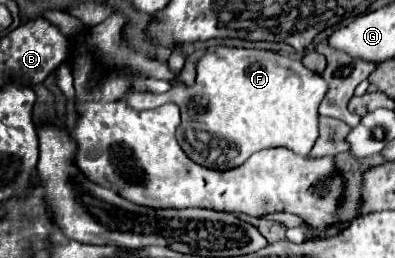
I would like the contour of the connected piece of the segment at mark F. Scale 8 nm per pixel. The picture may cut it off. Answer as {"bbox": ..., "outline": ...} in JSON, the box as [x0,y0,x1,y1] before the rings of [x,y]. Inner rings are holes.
{"bbox":[129,46,327,170],"outline":[[[217,46],[209,48],[195,64],[197,68],[197,80],[195,86],[175,86],[175,72],[169,70],[167,62],[153,60],[141,52],[133,52],[139,56],[137,66],[145,68],[151,72],[151,76],[159,76],[169,80],[173,86],[165,94],[157,94],[153,102],[153,94],[131,94],[129,104],[135,110],[149,110],[155,106],[161,106],[165,102],[175,102],[181,108],[181,124],[177,130],[177,142],[183,148],[183,152],[197,164],[213,170],[229,170],[241,166],[251,154],[265,150],[265,148],[291,148],[295,154],[307,156],[309,150],[313,148],[315,140],[319,138],[319,104],[327,94],[327,82],[307,70],[301,60],[289,58],[277,52],[269,50],[249,50],[249,48],[227,48],[227,46]]]}

